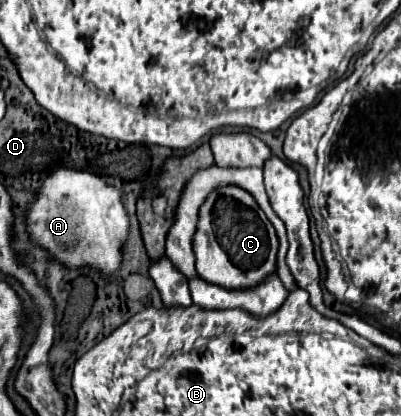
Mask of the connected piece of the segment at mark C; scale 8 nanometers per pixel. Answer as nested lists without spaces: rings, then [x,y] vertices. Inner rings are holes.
[[[238,186],[216,190],[200,208],[198,230],[194,236],[196,270],[206,282],[224,286],[226,290],[256,288],[276,272],[278,238],[266,214],[256,206],[256,200]]]

